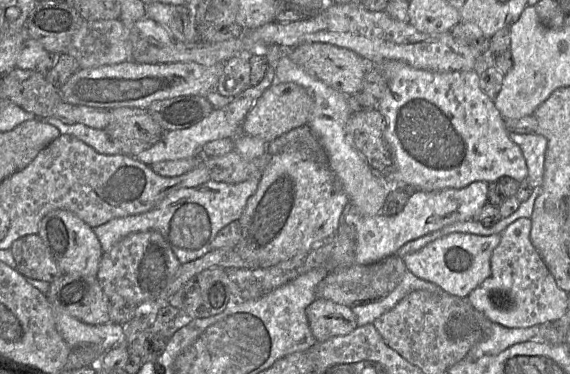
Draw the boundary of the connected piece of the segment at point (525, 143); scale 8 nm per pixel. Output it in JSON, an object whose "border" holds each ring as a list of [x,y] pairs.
{"border":[[[509,131],[508,135],[521,149],[527,165],[527,179],[532,187],[542,185],[547,139],[539,134],[521,134],[514,131]]]}

